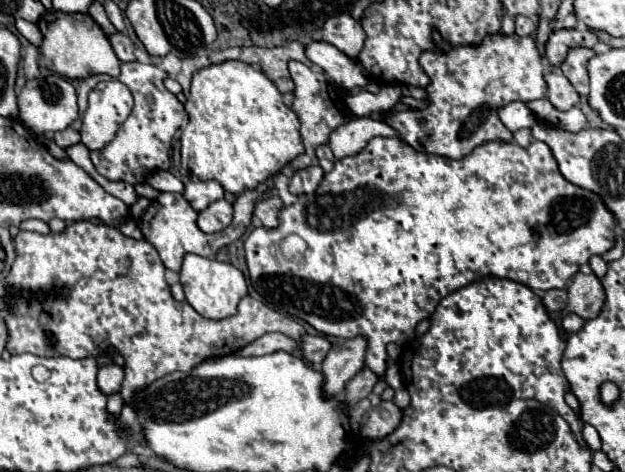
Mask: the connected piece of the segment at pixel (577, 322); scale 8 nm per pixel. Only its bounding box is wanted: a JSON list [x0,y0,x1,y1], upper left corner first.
[562,313,584,333]

